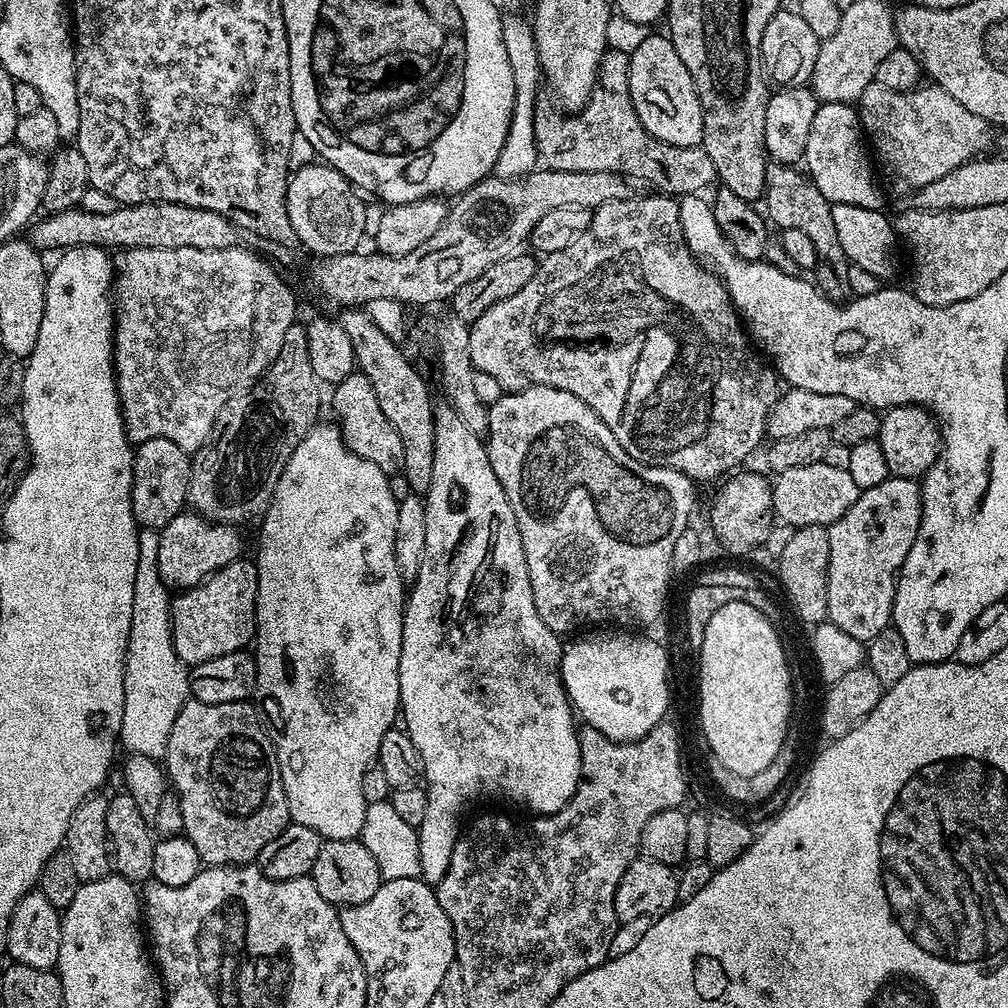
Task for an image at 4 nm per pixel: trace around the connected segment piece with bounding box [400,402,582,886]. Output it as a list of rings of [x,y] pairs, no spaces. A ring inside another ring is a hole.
[[[447,402],[437,403],[435,405],[436,413],[434,414],[434,478],[430,478],[430,490],[426,493],[426,499],[423,501],[426,518],[426,550],[422,554],[422,566],[418,570],[416,579],[411,585],[410,591],[406,596],[404,605],[404,625],[402,626],[402,654],[400,655],[400,712],[402,713],[402,724],[406,729],[408,736],[414,742],[414,746],[418,746],[418,754],[422,754],[422,762],[424,770],[422,773],[423,779],[428,779],[426,783],[426,791],[428,793],[428,801],[426,802],[426,818],[422,818],[422,826],[418,830],[418,855],[421,859],[421,872],[419,879],[425,884],[436,885],[442,882],[442,878],[446,874],[446,870],[450,866],[450,858],[454,854],[454,846],[456,841],[462,835],[462,824],[460,828],[460,811],[467,806],[471,800],[476,800],[480,795],[484,796],[505,796],[508,800],[513,800],[516,804],[525,804],[536,816],[549,816],[558,810],[562,810],[562,806],[566,806],[566,802],[572,800],[574,790],[580,781],[580,767],[582,766],[582,754],[580,753],[580,733],[578,731],[578,720],[574,715],[572,702],[568,698],[568,689],[564,687],[564,681],[560,678],[558,671],[560,667],[560,651],[562,648],[562,640],[557,633],[550,630],[550,626],[546,626],[546,622],[542,622],[542,618],[538,618],[538,610],[534,606],[534,594],[530,590],[530,574],[526,570],[526,554],[522,550],[522,538],[518,534],[518,522],[514,518],[514,510],[510,506],[510,502],[506,498],[506,490],[502,490],[502,482],[498,482],[498,478],[494,476],[494,466],[490,466],[490,458],[488,457],[488,449],[485,441],[482,439],[481,433],[470,430],[470,426],[466,426],[466,422],[462,422],[462,418],[458,418],[458,414],[452,409],[451,404]]]

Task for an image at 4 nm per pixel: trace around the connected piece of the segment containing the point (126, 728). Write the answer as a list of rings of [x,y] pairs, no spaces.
[[[156,530],[140,532],[138,574],[134,578],[134,614],[130,618],[130,638],[124,652],[124,709],[118,744],[125,753],[146,754],[146,758],[163,761],[174,718],[178,718],[178,710],[182,710],[190,698],[190,668],[174,650],[170,589],[158,574],[159,537]]]

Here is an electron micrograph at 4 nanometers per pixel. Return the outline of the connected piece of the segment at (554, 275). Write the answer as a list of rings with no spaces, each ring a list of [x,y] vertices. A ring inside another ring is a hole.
[[[637,194],[630,197],[629,200],[606,202],[595,208],[590,226],[586,230],[586,234],[582,234],[582,238],[578,238],[578,242],[570,242],[570,246],[566,246],[566,250],[547,253],[537,263],[534,278],[530,278],[530,282],[526,282],[526,286],[522,286],[522,290],[518,290],[518,294],[505,298],[503,302],[498,302],[498,306],[490,306],[490,310],[486,310],[486,314],[482,314],[482,318],[474,321],[468,330],[470,362],[475,366],[477,372],[485,372],[498,378],[498,386],[502,386],[508,392],[520,392],[523,388],[541,384],[551,388],[561,388],[582,398],[582,402],[586,402],[586,406],[590,406],[590,410],[594,410],[594,414],[598,414],[598,418],[602,418],[602,422],[607,422],[618,412],[616,420],[622,426],[622,432],[618,434],[618,438],[628,438],[628,442],[640,442],[642,452],[638,454],[638,457],[642,456],[643,464],[644,458],[650,458],[650,464],[659,468],[678,470],[693,482],[712,480],[715,476],[723,477],[725,474],[731,473],[733,469],[740,466],[735,466],[735,464],[742,463],[759,446],[760,439],[765,439],[768,431],[768,413],[771,412],[778,399],[778,387],[776,388],[778,373],[775,367],[769,366],[767,363],[764,365],[756,357],[757,349],[742,323],[740,313],[732,305],[732,299],[723,279],[717,276],[711,267],[701,264],[688,249],[688,244],[684,241],[682,234],[679,203],[671,196],[648,195],[652,196]],[[676,360],[682,362],[678,366],[686,366],[686,368],[678,368],[678,378],[680,378],[678,392],[676,392],[678,396],[674,396],[674,402],[660,404],[658,410],[652,408],[654,410],[652,418],[646,418],[646,424],[636,424],[636,416],[642,414],[642,402],[656,394],[654,392],[656,384],[664,382],[664,386],[668,390],[676,388],[676,384],[672,382]]]

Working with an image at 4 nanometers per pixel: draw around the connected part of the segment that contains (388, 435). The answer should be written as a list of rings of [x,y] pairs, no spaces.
[[[357,370],[342,378],[342,382],[335,384],[331,392],[332,408],[336,411],[335,419],[338,421],[345,446],[366,462],[374,462],[378,470],[389,474],[399,473],[404,466],[402,438],[398,438],[398,430],[394,430],[386,414],[382,414],[378,406],[378,398],[374,395],[374,386],[370,384],[370,378],[366,378],[364,372]]]

